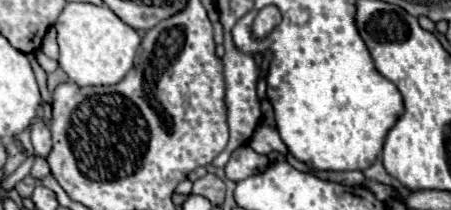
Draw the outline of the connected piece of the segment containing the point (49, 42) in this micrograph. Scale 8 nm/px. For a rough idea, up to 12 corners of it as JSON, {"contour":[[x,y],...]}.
{"contour":[[55,28],[43,38],[43,54],[57,60],[59,48],[55,42]]}

